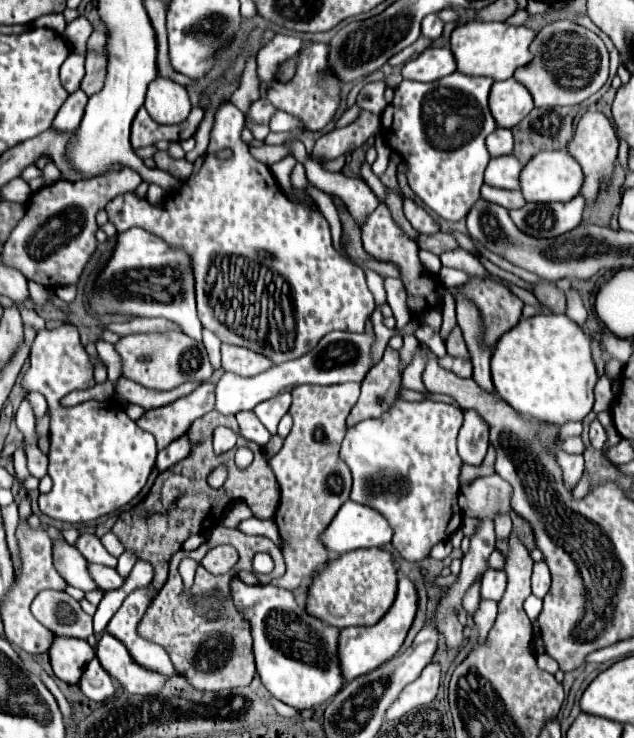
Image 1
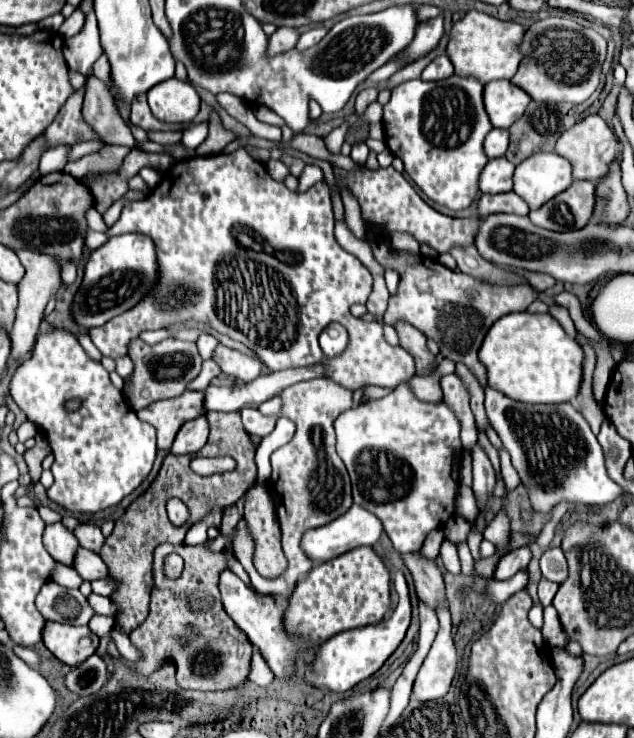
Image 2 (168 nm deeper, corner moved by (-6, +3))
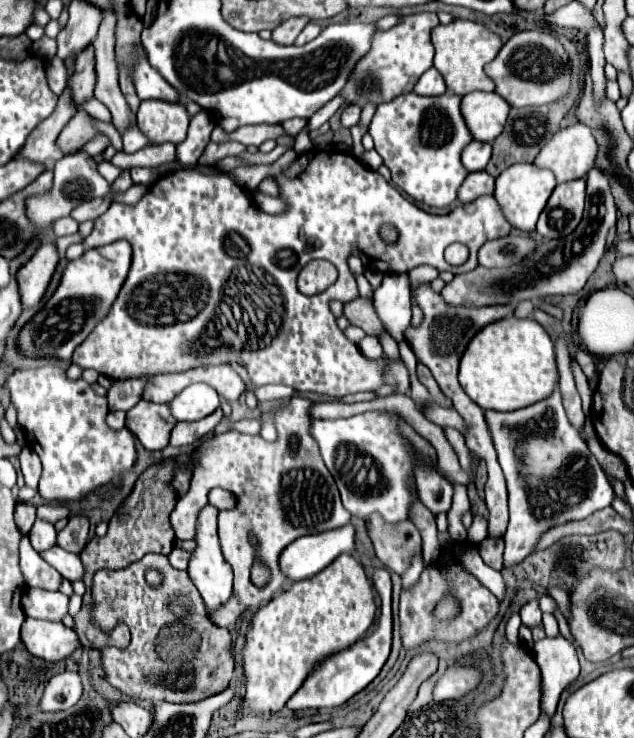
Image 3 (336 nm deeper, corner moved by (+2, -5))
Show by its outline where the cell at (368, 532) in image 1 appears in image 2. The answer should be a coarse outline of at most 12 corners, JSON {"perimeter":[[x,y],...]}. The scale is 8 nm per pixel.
{"perimeter":[[352,505],[302,537],[312,563],[380,539],[378,517]]}

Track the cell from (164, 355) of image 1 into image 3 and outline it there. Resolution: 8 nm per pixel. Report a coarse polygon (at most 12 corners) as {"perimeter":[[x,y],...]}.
{"perimeter":[[148,377],[114,381],[110,411],[130,411],[144,393]]}

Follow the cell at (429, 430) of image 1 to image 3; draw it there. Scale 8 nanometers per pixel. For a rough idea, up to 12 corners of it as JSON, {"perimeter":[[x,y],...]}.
{"perimeter":[[402,415],[314,419],[344,507],[410,519],[416,461]]}

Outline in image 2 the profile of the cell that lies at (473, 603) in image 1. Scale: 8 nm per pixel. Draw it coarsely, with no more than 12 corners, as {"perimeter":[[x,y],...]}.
{"perimeter":[[474,519],[468,533],[468,547],[474,559],[480,559],[478,545],[482,541],[482,531],[478,531]]}

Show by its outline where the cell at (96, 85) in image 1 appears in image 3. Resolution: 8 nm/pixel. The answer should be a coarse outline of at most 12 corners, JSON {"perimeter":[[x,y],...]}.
{"perimeter":[[84,109],[60,133],[64,153],[94,139],[94,117]]}

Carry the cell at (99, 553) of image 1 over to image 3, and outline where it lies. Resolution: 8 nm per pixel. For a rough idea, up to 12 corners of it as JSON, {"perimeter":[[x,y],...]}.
{"perimeter":[[72,517],[58,545],[80,555],[88,543],[88,519]]}

